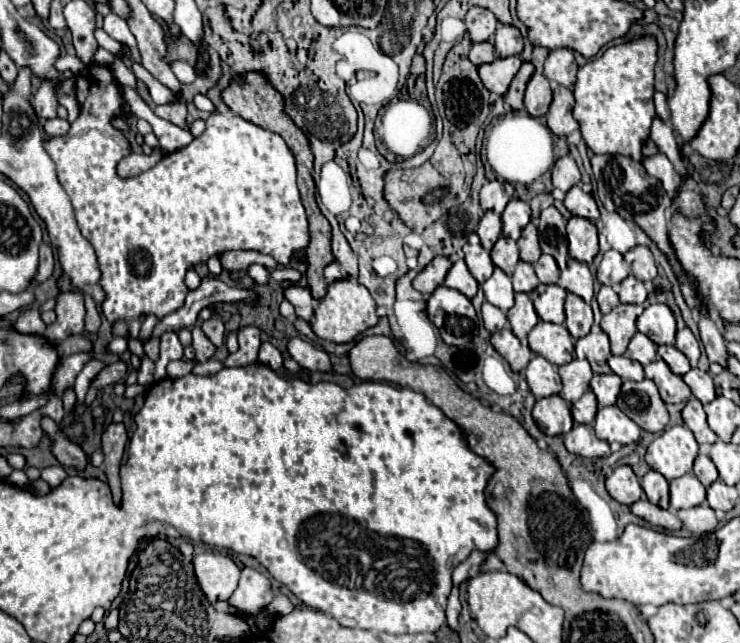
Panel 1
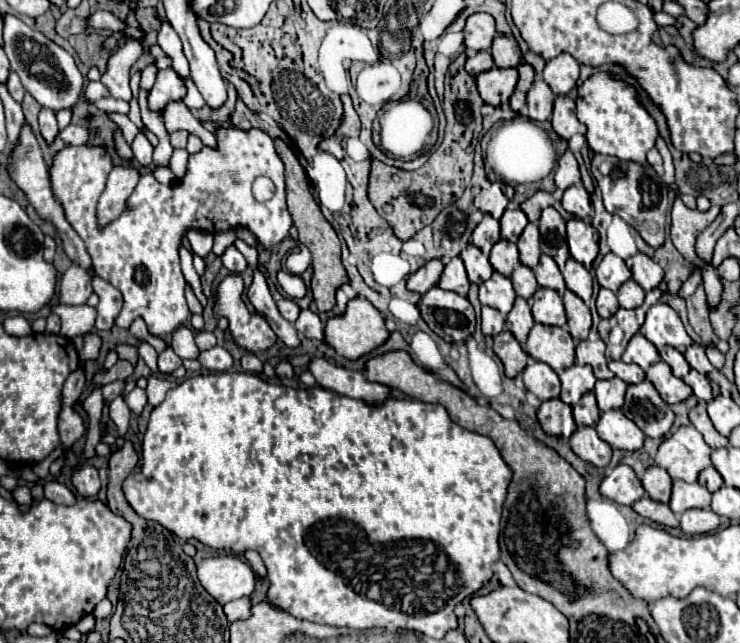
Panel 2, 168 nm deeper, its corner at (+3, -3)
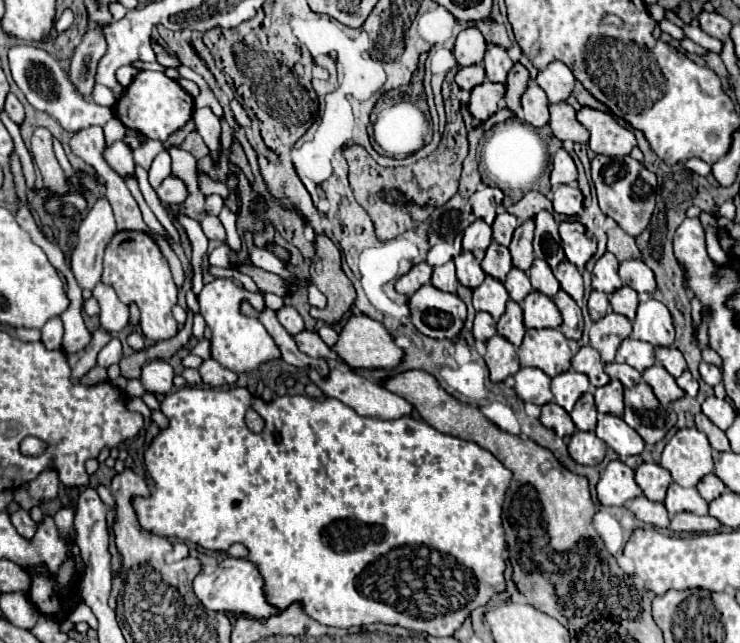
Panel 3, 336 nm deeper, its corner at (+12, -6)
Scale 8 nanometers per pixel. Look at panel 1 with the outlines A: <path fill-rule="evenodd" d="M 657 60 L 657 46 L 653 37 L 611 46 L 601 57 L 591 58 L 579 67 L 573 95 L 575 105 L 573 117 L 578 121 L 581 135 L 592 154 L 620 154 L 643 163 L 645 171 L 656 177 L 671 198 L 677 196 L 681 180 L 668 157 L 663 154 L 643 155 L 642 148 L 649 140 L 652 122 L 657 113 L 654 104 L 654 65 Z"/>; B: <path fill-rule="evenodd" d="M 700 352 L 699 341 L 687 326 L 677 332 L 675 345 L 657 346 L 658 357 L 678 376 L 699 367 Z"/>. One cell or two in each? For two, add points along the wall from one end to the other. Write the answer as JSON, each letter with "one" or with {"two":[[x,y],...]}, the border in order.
{"A":"one","B":{"two":[[675,345],[687,358],[691,367]]}}

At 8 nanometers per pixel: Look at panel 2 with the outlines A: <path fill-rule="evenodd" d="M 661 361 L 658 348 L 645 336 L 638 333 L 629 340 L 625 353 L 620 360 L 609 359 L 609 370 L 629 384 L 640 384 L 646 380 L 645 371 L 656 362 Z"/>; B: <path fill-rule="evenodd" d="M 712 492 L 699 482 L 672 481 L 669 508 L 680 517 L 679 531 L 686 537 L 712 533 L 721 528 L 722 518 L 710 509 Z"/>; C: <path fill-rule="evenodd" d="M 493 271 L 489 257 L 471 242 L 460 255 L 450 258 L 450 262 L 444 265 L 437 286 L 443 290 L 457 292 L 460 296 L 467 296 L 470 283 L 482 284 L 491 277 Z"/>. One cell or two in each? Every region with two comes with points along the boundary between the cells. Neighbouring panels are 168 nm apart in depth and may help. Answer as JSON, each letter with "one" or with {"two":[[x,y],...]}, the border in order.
{"A":{"two":[[620,360],[636,363],[644,371]]},"B":{"two":[[709,509],[686,509],[678,515]]},"C":{"two":[[460,255],[459,257],[463,262],[470,282]]}}

